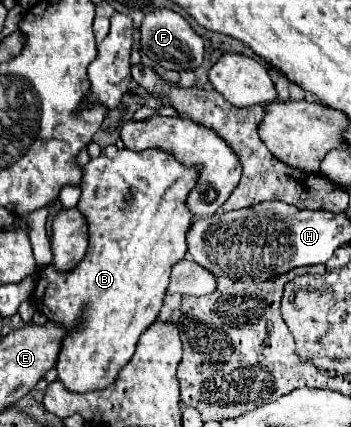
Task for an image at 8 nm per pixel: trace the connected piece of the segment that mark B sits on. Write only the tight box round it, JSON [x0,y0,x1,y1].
[33,145,197,393]

